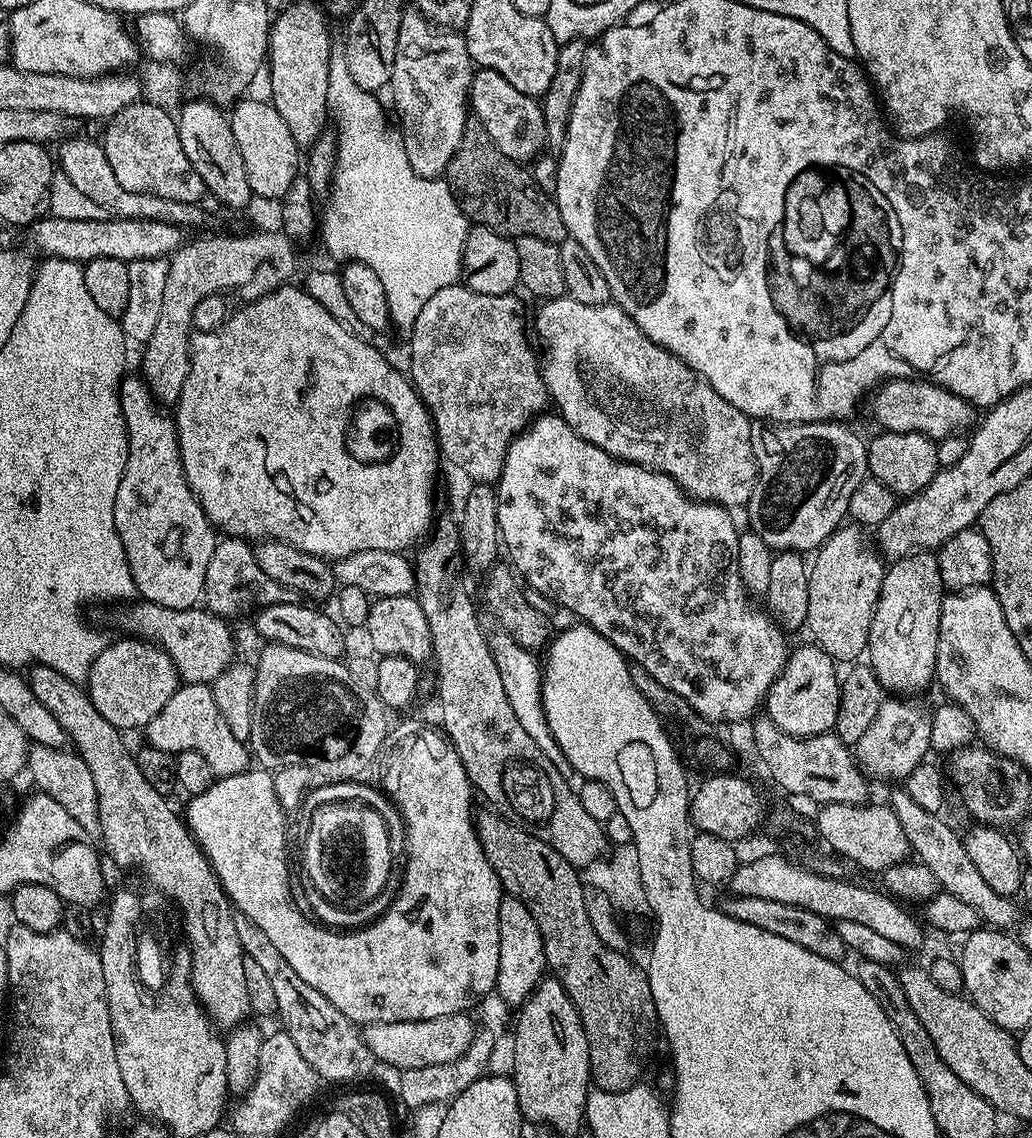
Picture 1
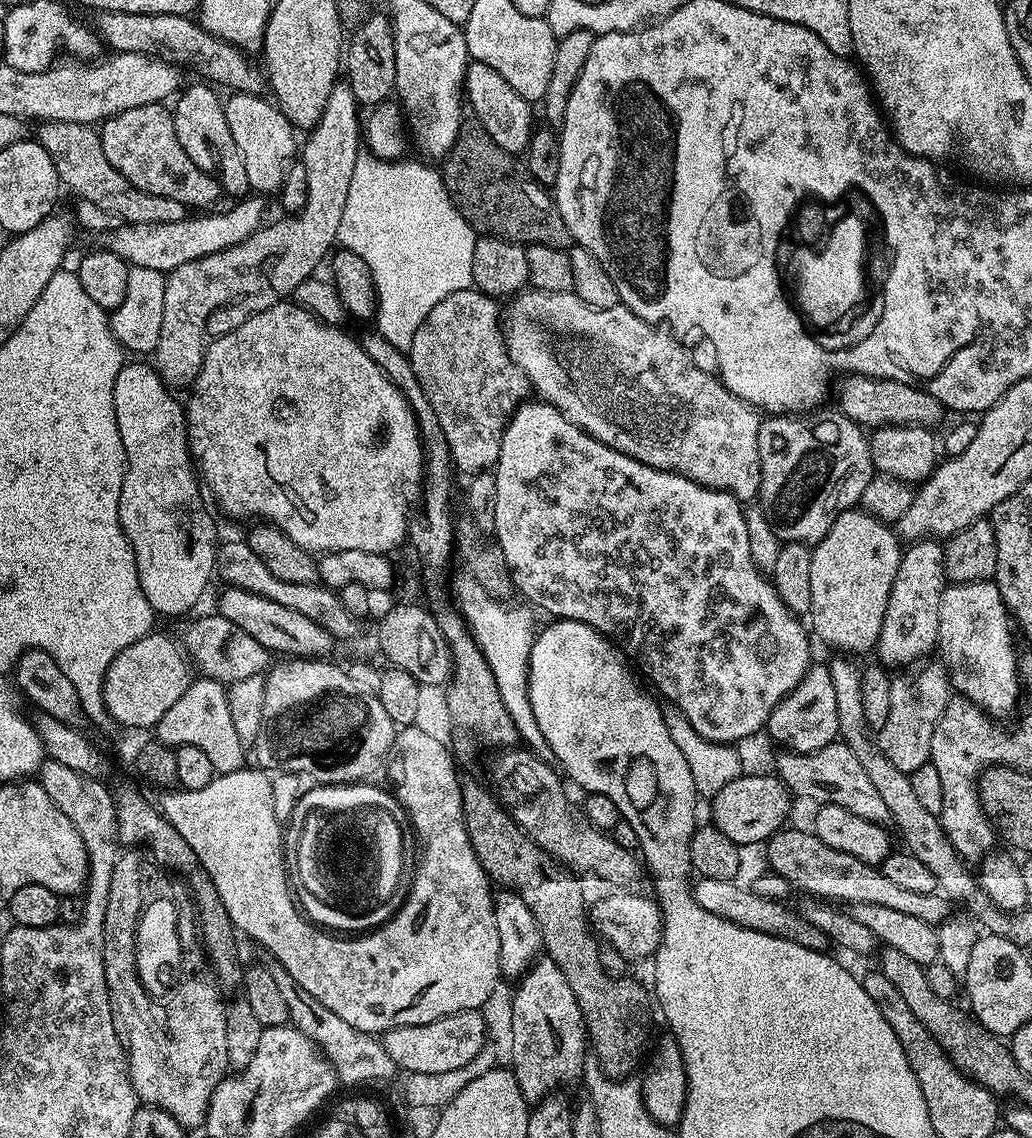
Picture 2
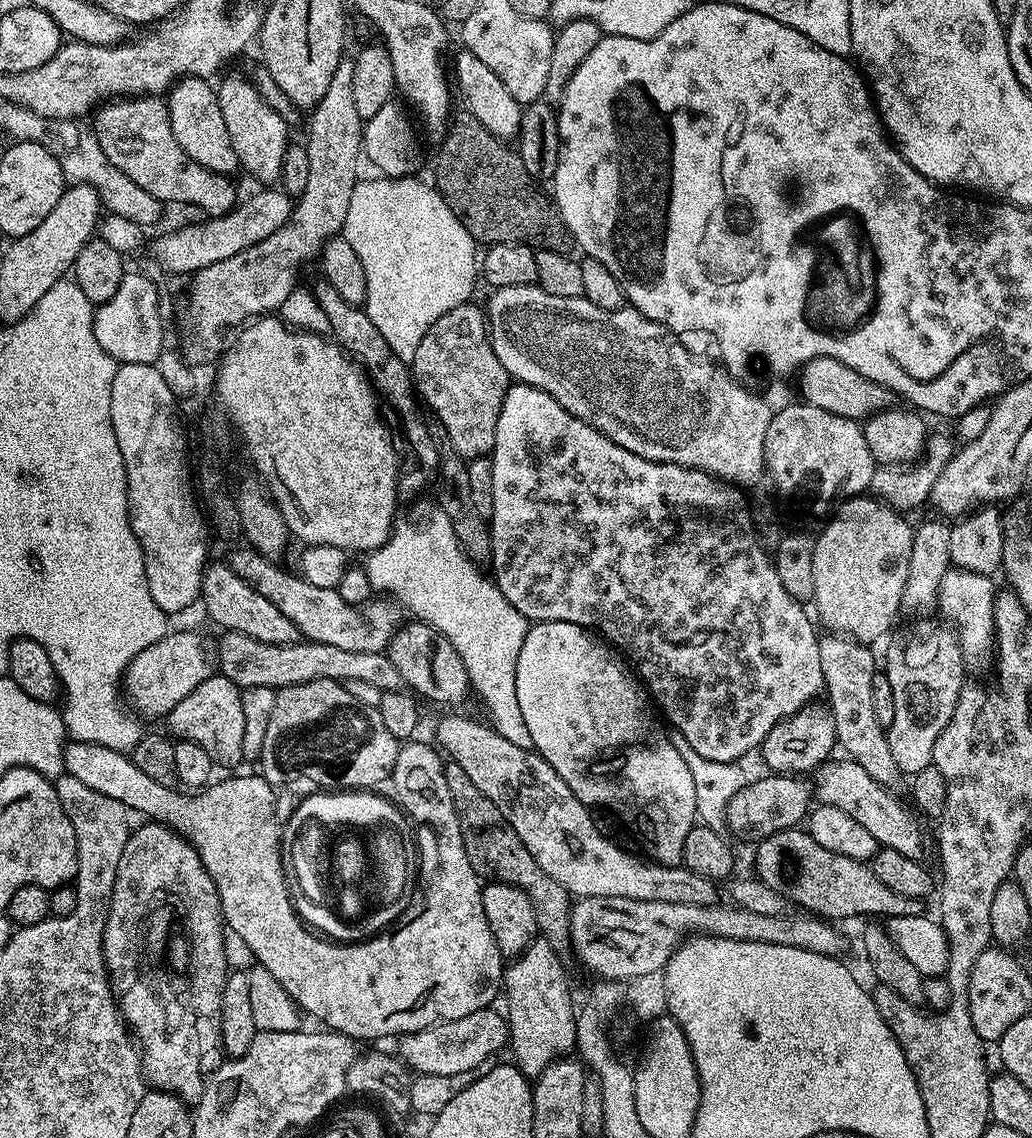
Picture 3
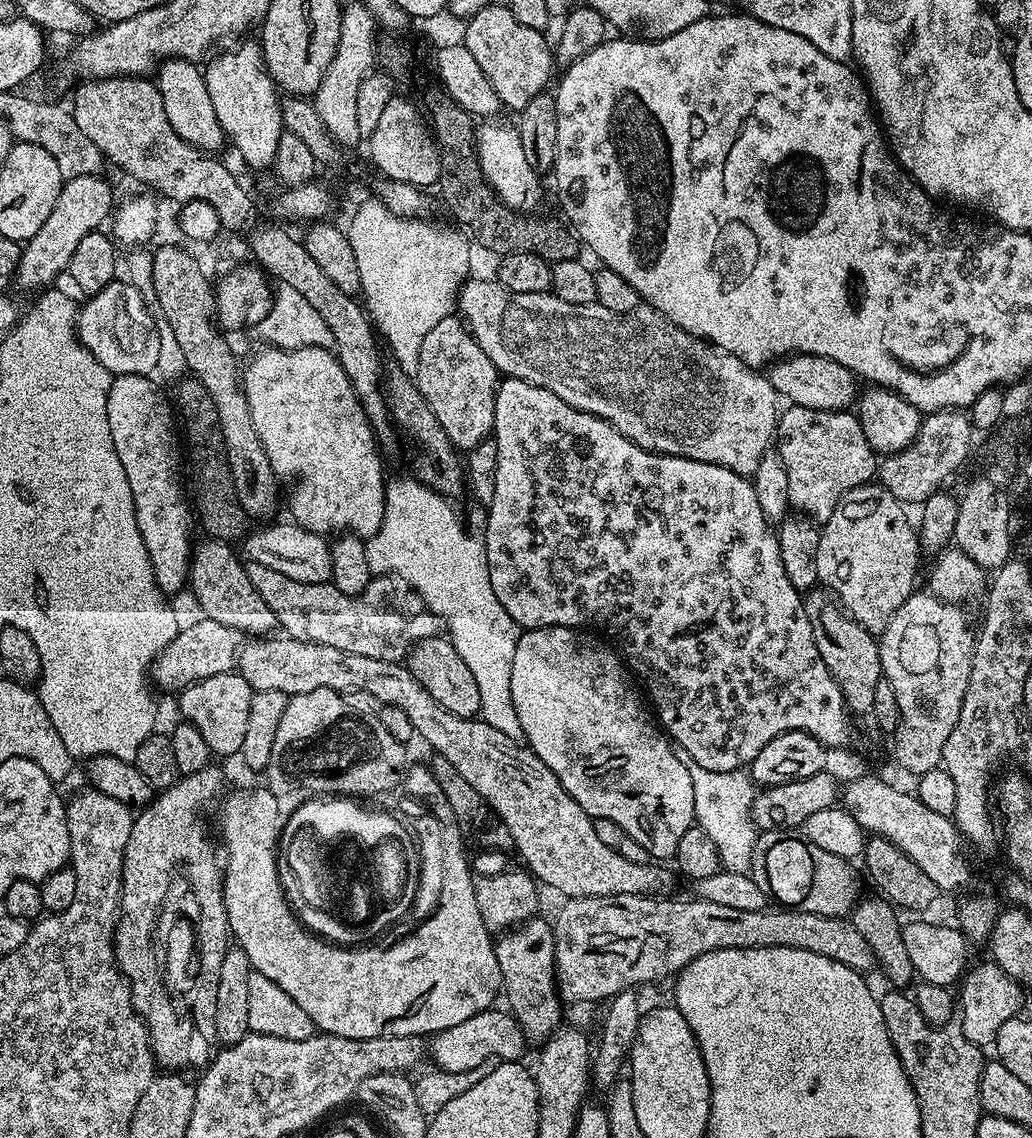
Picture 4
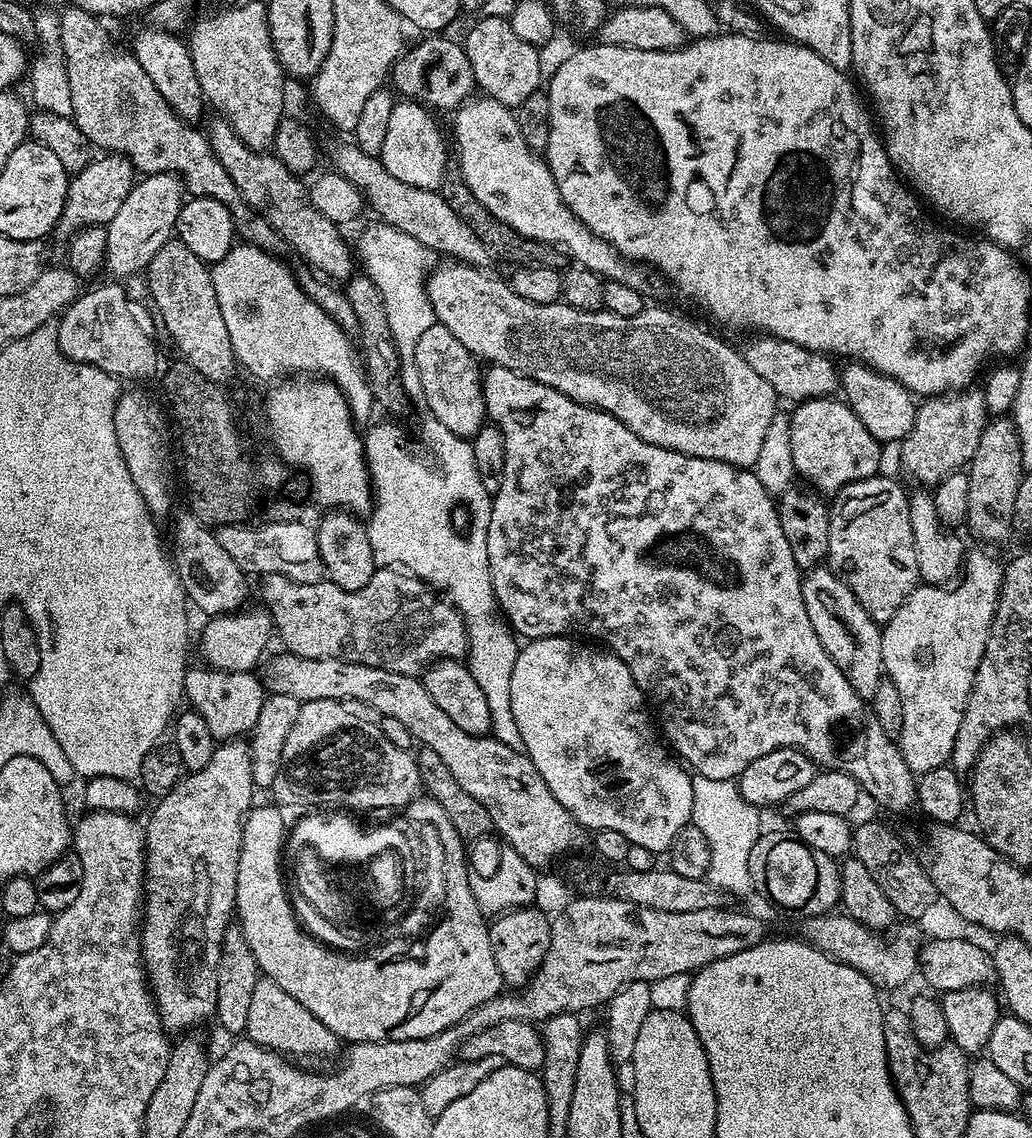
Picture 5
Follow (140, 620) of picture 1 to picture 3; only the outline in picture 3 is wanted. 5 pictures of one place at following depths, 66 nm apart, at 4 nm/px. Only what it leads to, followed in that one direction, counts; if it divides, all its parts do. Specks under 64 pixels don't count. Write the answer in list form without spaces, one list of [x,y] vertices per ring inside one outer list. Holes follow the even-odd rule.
[[[225,631],[220,640],[220,649],[215,649],[214,656],[218,661],[219,675],[230,678],[241,688],[266,686],[282,689],[311,680],[338,680],[341,682],[357,679],[370,682],[386,692],[397,691],[402,681],[398,670],[394,670],[394,662],[384,652],[359,652],[358,650],[342,650],[338,646],[326,646],[311,642],[295,644],[267,644],[258,642],[258,638],[250,638],[241,632]]]

